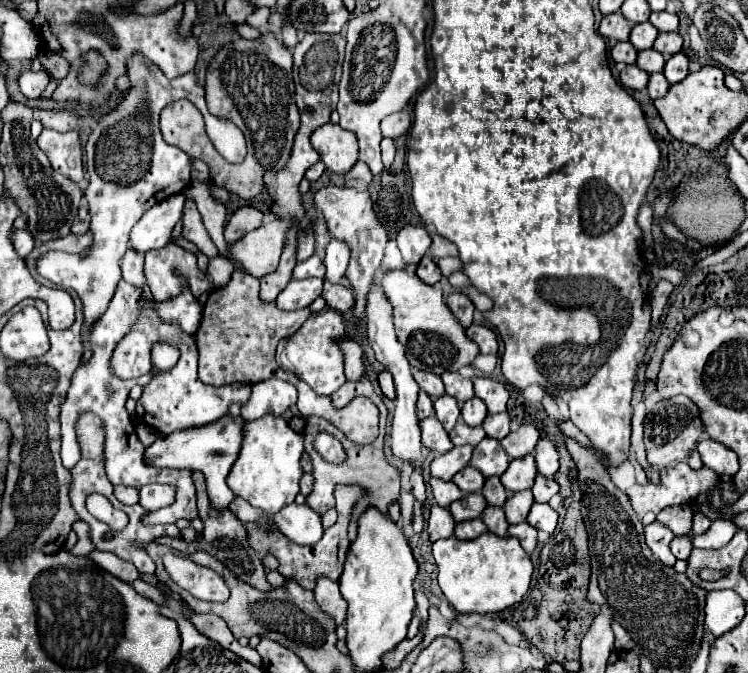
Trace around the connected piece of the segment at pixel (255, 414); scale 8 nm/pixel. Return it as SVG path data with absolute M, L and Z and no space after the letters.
M269 379L269 381L251 385L251 397L241 407L241 415L247 421L259 419L263 415L279 417L295 403L297 403L297 389L291 383Z

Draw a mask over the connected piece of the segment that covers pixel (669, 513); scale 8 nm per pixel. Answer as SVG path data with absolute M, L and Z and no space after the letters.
M689 505L671 506L657 515L657 521L673 529L675 535L689 535L693 525L693 511Z

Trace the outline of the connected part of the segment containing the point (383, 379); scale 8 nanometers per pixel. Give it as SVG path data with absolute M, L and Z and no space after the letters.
M381 371L379 373L379 387L381 387L381 393L387 399L395 399L395 385L393 385L391 373L387 373L387 371Z

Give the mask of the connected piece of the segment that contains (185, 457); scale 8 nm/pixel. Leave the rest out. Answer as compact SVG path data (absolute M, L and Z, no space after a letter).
M221 417L219 421L213 421L211 425L201 425L195 429L177 429L175 433L159 437L153 445L145 451L145 461L155 467L171 467L171 469L189 469L189 471L201 471L207 481L207 489L211 493L211 505L215 509L227 509L233 501L233 491L227 487L225 477L235 463L235 457L239 457L241 441L243 441L243 425L245 421L241 417Z

